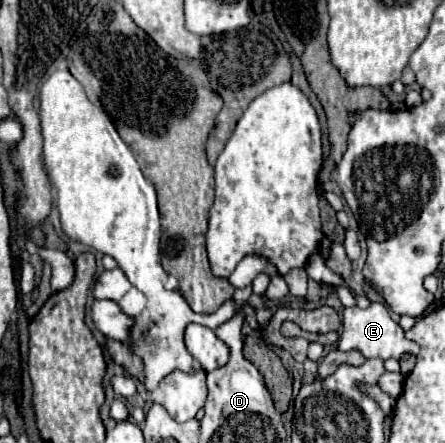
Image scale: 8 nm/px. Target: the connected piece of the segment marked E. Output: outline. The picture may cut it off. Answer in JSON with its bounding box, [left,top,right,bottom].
[337,303,419,359]

